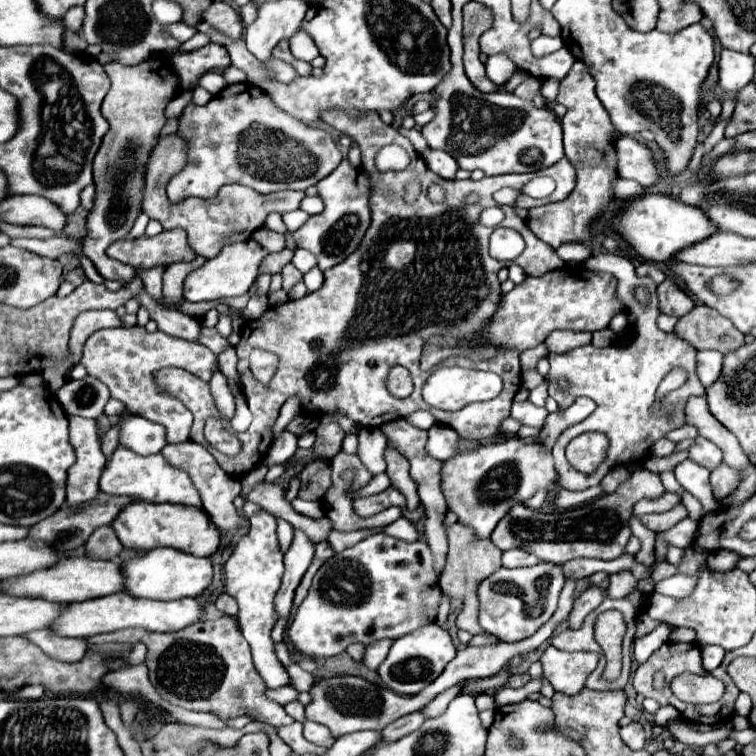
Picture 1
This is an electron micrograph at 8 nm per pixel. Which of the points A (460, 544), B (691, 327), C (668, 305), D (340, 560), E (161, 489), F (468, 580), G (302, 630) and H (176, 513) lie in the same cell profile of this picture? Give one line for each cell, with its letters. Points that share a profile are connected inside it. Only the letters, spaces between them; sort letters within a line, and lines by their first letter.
A F
B
C
D G
E
H

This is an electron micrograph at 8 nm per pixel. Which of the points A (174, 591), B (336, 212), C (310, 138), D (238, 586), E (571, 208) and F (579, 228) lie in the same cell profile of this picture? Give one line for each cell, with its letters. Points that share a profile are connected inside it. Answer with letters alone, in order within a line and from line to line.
A
B
C
D
E F

